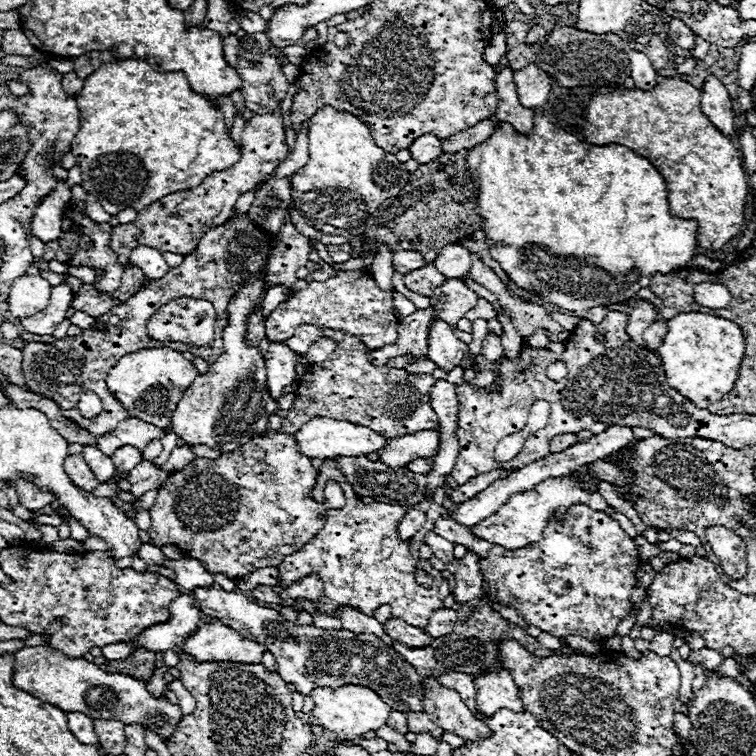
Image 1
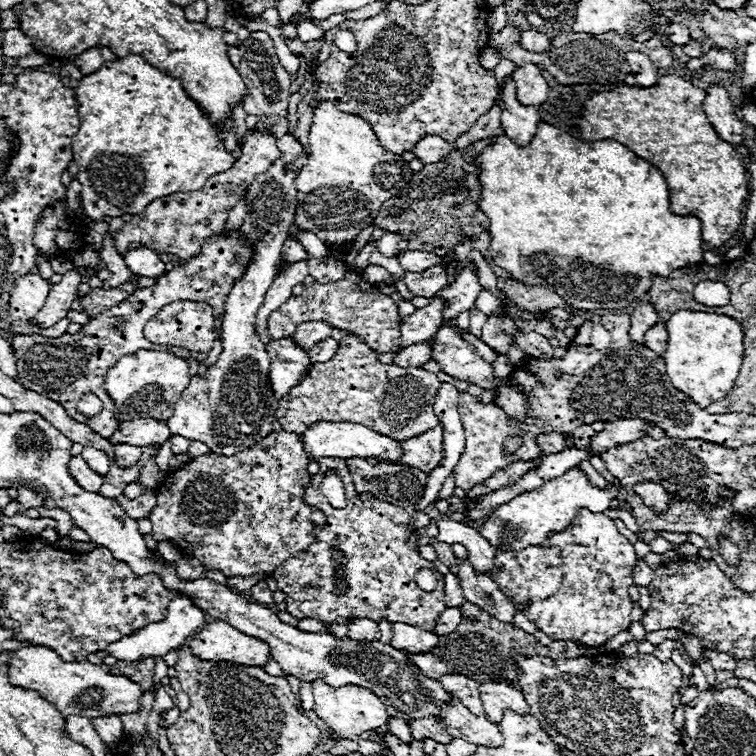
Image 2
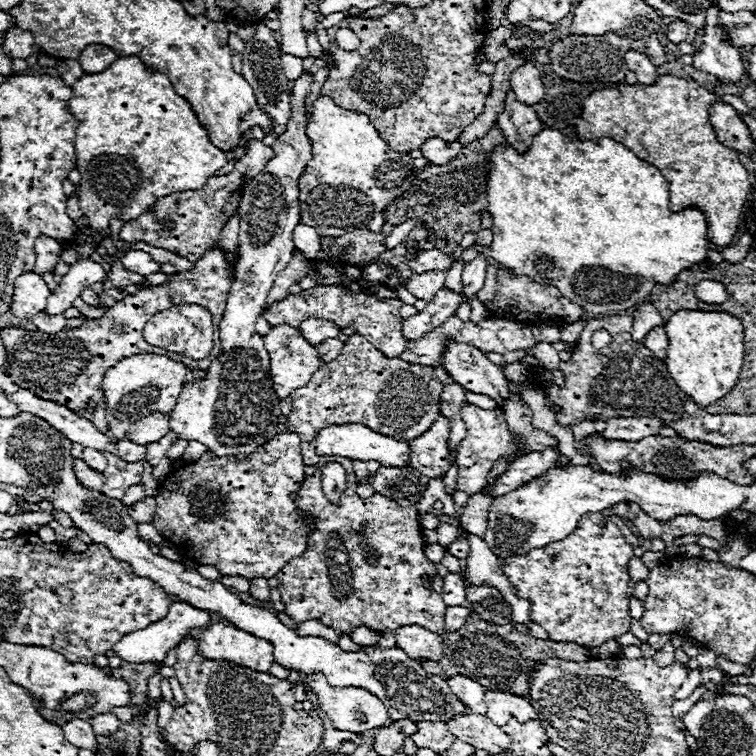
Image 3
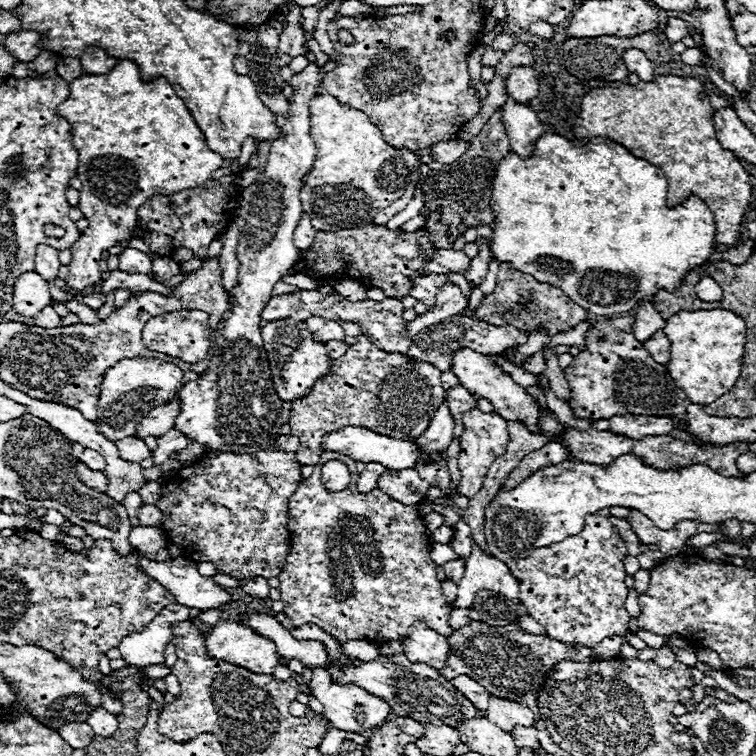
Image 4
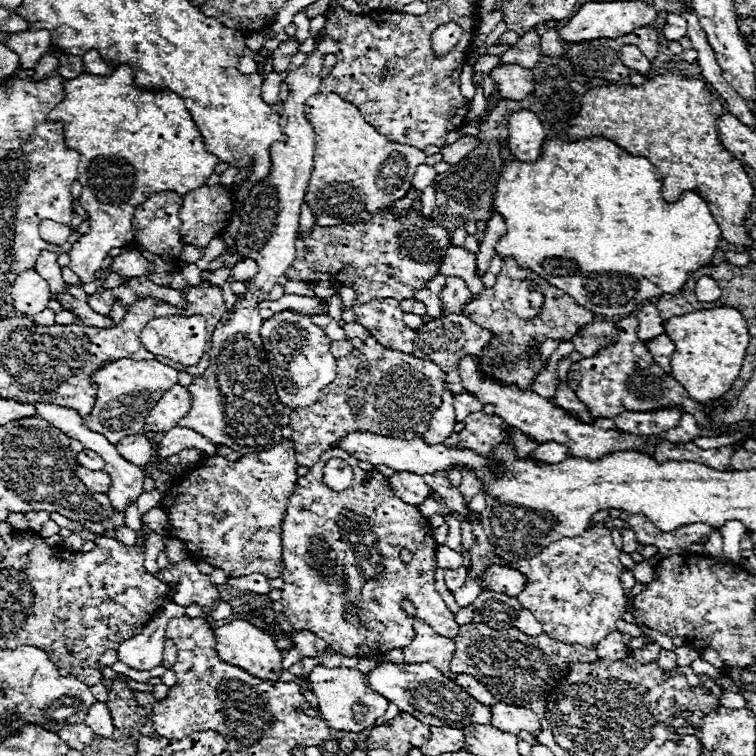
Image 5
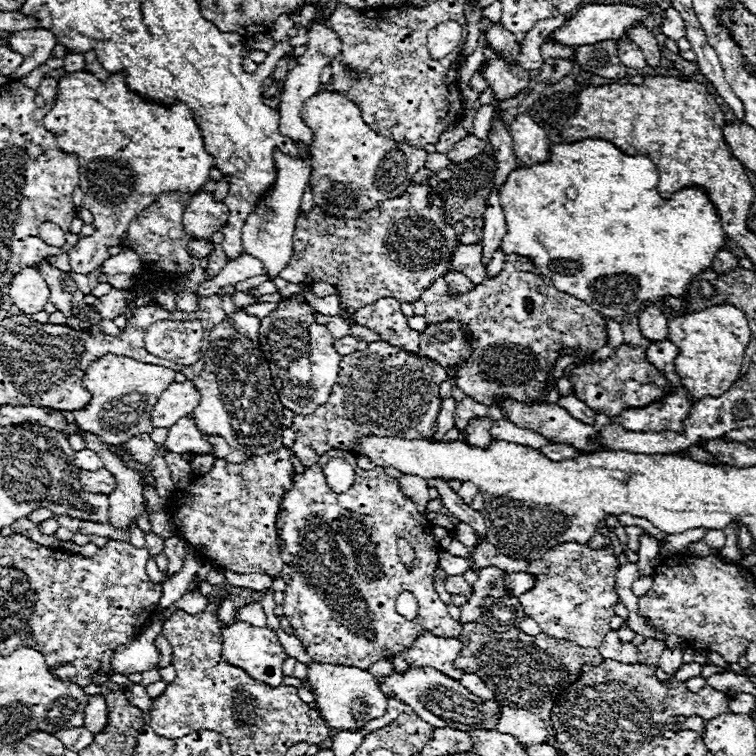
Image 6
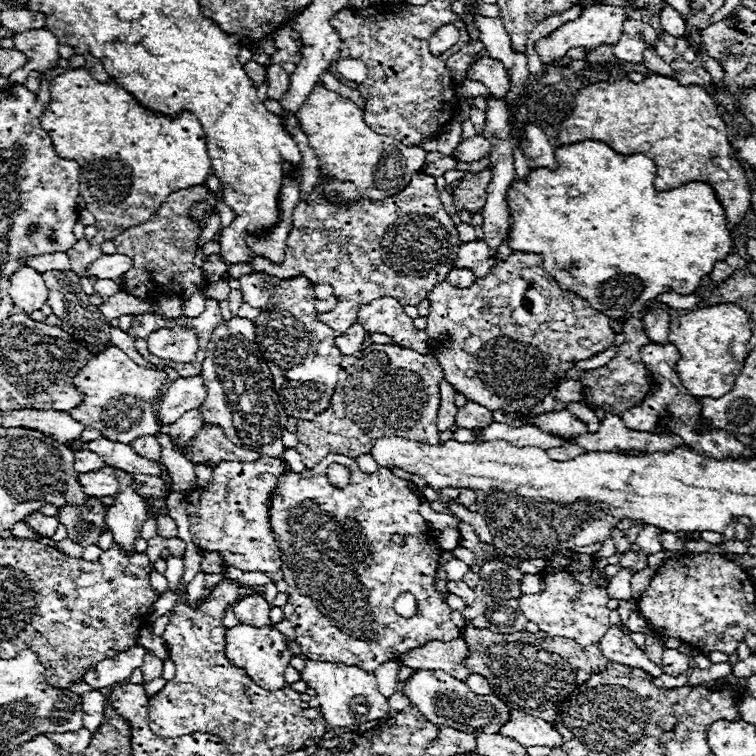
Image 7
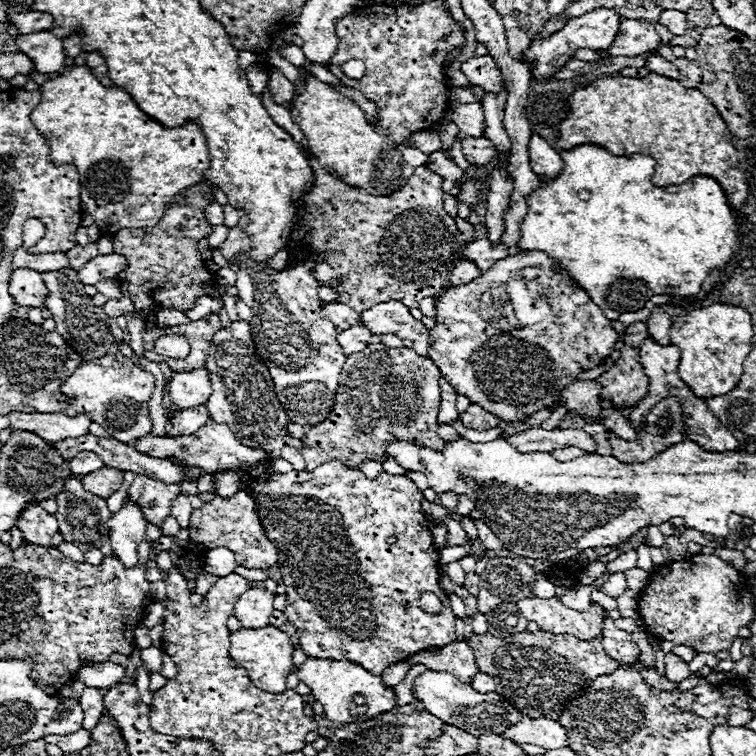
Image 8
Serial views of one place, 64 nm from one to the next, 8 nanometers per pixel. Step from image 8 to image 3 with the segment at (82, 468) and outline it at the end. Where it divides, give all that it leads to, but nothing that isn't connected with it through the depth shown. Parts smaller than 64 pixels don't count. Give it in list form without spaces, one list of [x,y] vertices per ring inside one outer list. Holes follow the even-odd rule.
[[[84,448],[82,460],[84,460],[88,466],[94,466],[94,470],[98,470],[98,472],[104,472],[106,466],[108,466],[108,460],[104,458],[104,454],[102,454],[100,450],[94,450],[94,448]]]

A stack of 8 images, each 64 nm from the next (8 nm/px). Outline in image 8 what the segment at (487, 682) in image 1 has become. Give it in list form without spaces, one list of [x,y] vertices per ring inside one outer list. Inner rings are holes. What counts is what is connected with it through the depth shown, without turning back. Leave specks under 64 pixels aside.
[[[522,716],[520,722],[516,722],[506,732],[502,732],[502,736],[518,742],[520,746],[522,744],[536,744],[536,746],[542,746],[546,750],[568,746],[564,726],[560,726],[558,722],[548,720],[548,718]]]

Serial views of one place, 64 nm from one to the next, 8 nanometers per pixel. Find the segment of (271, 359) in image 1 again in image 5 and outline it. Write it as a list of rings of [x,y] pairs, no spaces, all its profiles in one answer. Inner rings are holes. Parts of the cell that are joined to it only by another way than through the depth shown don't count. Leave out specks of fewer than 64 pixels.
[[[292,310],[264,320],[260,334],[264,350],[272,352],[274,356],[274,360],[268,360],[268,364],[280,402],[290,408],[308,406],[310,402],[316,402],[322,386],[330,384],[336,378],[338,370],[336,360],[330,354],[330,340],[326,338],[326,334],[322,334],[322,330],[318,330],[318,326],[310,322],[310,318],[302,318]]]

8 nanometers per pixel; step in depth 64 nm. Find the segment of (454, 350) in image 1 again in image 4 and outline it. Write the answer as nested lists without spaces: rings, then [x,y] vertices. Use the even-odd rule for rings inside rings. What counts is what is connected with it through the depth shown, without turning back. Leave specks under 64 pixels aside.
[[[460,348],[452,354],[452,372],[456,374],[458,382],[462,386],[466,386],[466,390],[470,390],[470,394],[474,394],[476,398],[486,398],[494,404],[496,414],[502,414],[506,420],[520,420],[522,424],[526,424],[532,432],[540,432],[536,426],[538,420],[538,406],[534,402],[534,398],[530,394],[526,394],[526,390],[518,384],[512,382],[512,378],[508,374],[504,374],[490,356],[486,354],[478,354],[476,350],[470,348]]]

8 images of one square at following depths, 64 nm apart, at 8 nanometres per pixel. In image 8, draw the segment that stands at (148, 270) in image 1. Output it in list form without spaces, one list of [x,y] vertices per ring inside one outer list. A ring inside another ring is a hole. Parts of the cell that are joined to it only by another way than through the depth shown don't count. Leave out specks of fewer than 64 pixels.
[[[100,254],[96,258],[92,258],[80,272],[78,278],[82,280],[82,284],[96,284],[100,280],[106,278],[118,278],[118,274],[126,268],[126,258],[120,254]]]

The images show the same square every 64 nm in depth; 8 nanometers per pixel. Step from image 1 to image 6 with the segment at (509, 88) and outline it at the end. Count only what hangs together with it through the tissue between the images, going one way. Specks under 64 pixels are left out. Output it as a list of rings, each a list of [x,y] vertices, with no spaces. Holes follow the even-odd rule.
[[[518,114],[514,122],[508,128],[512,142],[514,142],[514,154],[516,158],[526,164],[538,164],[548,158],[548,136],[546,132],[532,120],[528,114]]]

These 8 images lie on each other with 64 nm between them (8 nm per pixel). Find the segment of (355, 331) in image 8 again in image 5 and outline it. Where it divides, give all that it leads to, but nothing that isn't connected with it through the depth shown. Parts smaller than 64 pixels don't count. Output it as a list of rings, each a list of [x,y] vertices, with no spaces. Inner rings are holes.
[[[342,340],[342,342],[330,342],[330,352],[334,358],[342,358],[346,356],[354,346],[348,342],[348,340]]]

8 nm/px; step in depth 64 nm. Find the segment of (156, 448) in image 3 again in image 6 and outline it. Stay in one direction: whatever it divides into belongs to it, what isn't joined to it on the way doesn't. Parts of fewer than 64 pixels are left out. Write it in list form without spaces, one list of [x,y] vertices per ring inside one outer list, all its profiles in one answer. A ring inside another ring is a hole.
[[[184,416],[170,430],[164,448],[168,452],[194,452],[194,454],[212,454],[212,444],[204,438],[204,434],[194,426],[192,416]]]

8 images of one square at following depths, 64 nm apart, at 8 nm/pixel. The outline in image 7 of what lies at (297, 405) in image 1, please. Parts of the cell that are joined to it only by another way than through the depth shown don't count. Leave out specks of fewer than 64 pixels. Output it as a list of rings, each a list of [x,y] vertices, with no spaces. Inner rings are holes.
[[[370,344],[370,348],[344,356],[342,370],[332,394],[330,406],[316,414],[312,420],[298,420],[296,424],[296,452],[302,456],[306,468],[314,468],[328,452],[346,454],[348,458],[358,458],[366,454],[366,442],[370,438],[394,437],[420,440],[426,444],[438,444],[438,430],[436,430],[436,416],[440,408],[440,380],[444,378],[442,366],[434,356],[424,356],[414,350],[406,350],[394,344]]]

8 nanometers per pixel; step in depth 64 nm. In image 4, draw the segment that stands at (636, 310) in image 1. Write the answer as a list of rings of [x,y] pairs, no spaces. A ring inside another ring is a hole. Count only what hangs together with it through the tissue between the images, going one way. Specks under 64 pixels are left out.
[[[644,302],[636,316],[634,316],[634,338],[638,338],[640,342],[646,342],[646,338],[650,338],[650,334],[654,334],[656,330],[662,330],[664,328],[664,320],[660,316],[660,312],[650,304],[650,302]]]

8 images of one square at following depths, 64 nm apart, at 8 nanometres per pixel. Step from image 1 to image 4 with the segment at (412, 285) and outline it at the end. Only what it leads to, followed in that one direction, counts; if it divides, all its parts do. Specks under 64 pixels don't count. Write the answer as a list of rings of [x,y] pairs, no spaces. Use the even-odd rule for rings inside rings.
[[[424,274],[424,276],[418,276],[414,280],[414,286],[410,290],[410,294],[416,298],[416,300],[422,300],[426,306],[434,304],[434,298],[438,294],[438,290],[444,286],[444,274]]]

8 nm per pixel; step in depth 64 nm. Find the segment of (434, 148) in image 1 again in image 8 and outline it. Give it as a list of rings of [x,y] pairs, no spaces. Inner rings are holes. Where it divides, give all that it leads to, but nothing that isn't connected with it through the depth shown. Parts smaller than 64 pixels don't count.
[[[478,136],[478,138],[466,138],[462,142],[462,154],[464,158],[470,162],[470,164],[488,164],[496,158],[496,148],[494,144],[484,138],[484,136]]]

